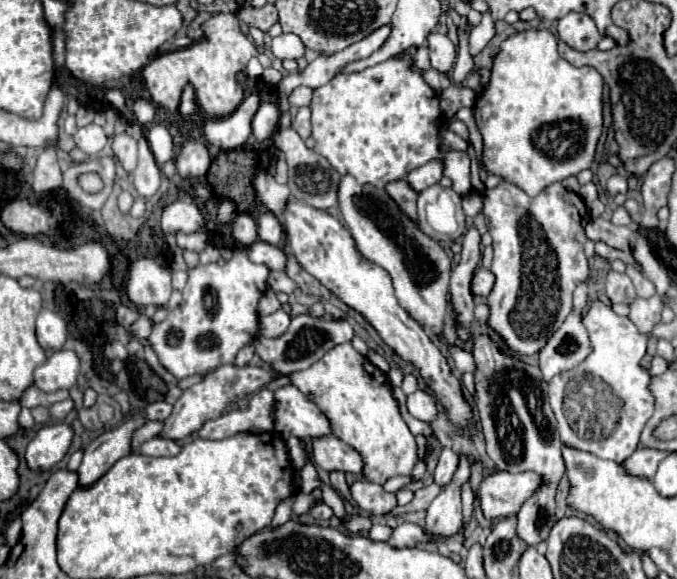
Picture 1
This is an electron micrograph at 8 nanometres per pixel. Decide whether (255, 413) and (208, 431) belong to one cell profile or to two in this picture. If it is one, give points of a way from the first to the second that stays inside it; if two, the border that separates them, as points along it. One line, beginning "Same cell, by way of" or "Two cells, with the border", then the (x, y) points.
Same cell, by way of (208, 428)

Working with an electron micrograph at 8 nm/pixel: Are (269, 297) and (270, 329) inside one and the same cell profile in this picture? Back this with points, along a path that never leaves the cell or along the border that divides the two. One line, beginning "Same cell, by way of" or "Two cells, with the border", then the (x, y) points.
Two cells, with the border (259, 317), (269, 316), (270, 314), (273, 314), (274, 312), (280, 310), (282, 306)

